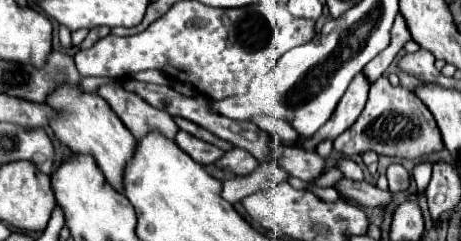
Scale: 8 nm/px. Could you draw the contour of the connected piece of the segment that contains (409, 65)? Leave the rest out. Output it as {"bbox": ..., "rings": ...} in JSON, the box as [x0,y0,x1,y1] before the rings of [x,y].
{"bbox":[399,49,441,81],"rings":[[[421,49],[417,53],[407,53],[401,61],[399,61],[399,67],[407,73],[411,73],[413,77],[417,79],[425,79],[425,81],[437,81],[441,71],[435,69],[435,57],[427,51],[427,49]]]}

